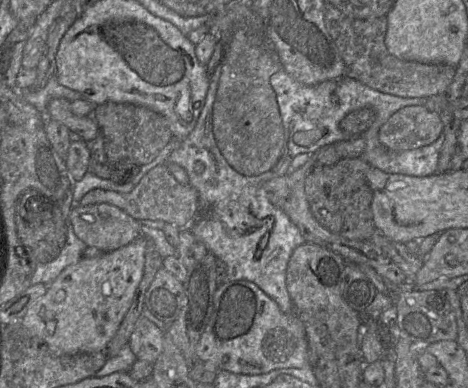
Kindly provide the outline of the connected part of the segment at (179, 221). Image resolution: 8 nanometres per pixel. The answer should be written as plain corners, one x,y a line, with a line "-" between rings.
160,164
150,170
129,193
93,189
82,197
79,205
100,203
114,205
138,221
161,220
178,228
190,228
189,226
192,226
192,222
200,212
197,190
189,184
179,183
165,164

